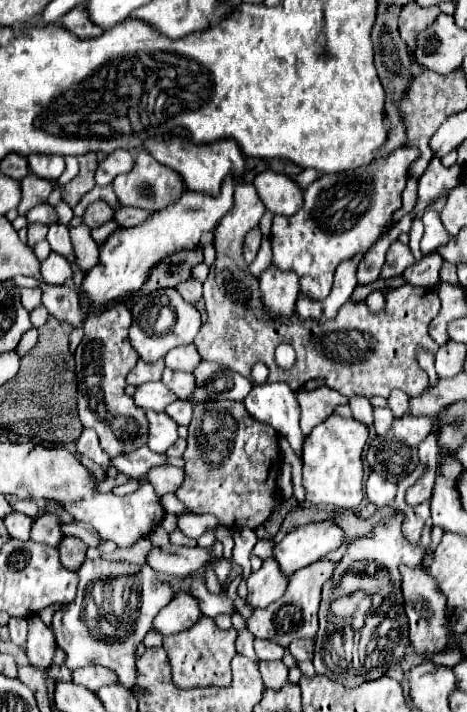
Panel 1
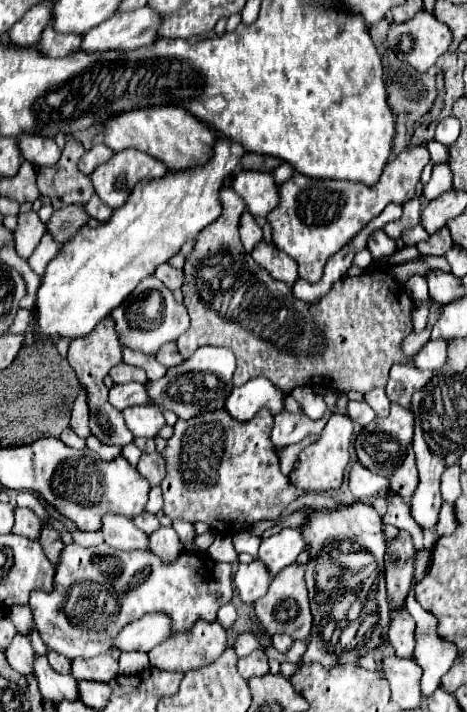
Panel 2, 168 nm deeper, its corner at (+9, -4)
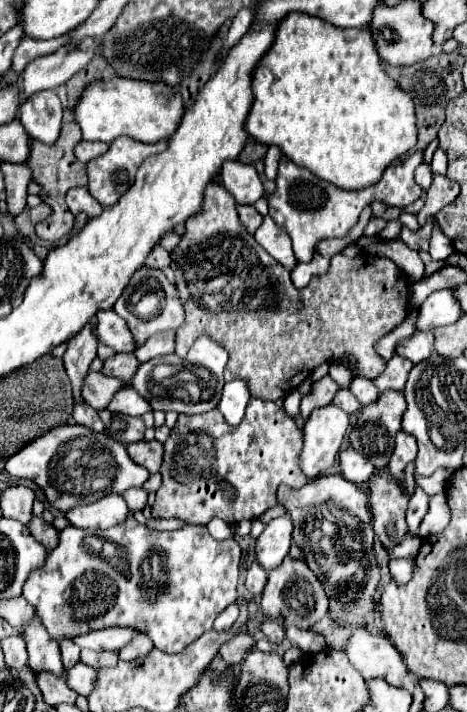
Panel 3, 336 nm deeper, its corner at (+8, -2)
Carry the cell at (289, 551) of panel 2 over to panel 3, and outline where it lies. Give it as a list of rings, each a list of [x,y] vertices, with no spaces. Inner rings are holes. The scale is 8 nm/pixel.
[[[283,515],[279,519],[273,519],[265,531],[257,537],[255,553],[257,561],[265,569],[275,569],[281,565],[281,561],[287,557],[291,547],[291,533],[293,533],[293,521],[289,515]]]

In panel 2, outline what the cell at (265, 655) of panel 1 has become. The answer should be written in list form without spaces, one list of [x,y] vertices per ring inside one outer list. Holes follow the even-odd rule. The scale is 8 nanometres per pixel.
[[[244,631],[244,633],[240,633],[240,635],[234,639],[232,647],[234,647],[234,651],[236,651],[238,657],[244,657],[244,655],[252,653],[254,649],[258,649],[260,643],[256,641],[256,637],[254,637],[250,631]]]

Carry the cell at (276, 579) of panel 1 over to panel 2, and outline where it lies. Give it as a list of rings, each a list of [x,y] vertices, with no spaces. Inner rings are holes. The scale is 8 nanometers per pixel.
[[[258,559],[250,563],[240,563],[234,575],[236,593],[242,597],[244,603],[256,603],[260,597],[266,595],[272,577],[266,571],[266,565]]]

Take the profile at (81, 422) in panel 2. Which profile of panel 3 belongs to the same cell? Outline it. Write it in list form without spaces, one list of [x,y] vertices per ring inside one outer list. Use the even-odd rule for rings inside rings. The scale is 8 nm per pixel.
[[[87,325],[83,331],[79,331],[69,343],[67,343],[67,351],[63,355],[63,363],[65,363],[65,371],[71,379],[71,387],[73,387],[73,397],[75,403],[85,403],[85,399],[81,397],[81,389],[85,383],[85,375],[89,373],[91,361],[97,357],[97,341],[91,335],[91,325]]]

